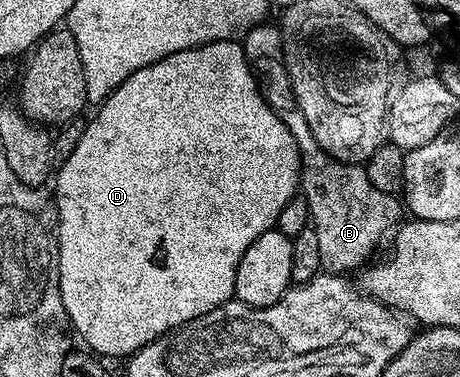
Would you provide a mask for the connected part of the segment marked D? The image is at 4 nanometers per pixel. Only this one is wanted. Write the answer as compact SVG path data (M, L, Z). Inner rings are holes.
M237 39L212 41L206 45L196 45L194 49L175 51L175 55L167 55L135 71L126 81L119 83L119 87L113 89L106 101L96 106L94 113L97 114L93 118L88 118L83 139L79 139L75 151L71 151L67 160L60 162L55 173L59 291L63 295L63 307L69 316L72 332L77 332L90 345L86 346L94 354L105 359L125 359L138 353L156 337L177 329L191 319L207 315L207 311L233 297L235 271L239 267L239 259L243 259L243 251L247 251L247 247L251 247L259 235L274 228L279 219L279 211L283 211L283 207L287 207L287 203L298 196L301 157L297 154L297 144L291 131L287 131L277 110L263 96L255 70L245 58L245 46Z

